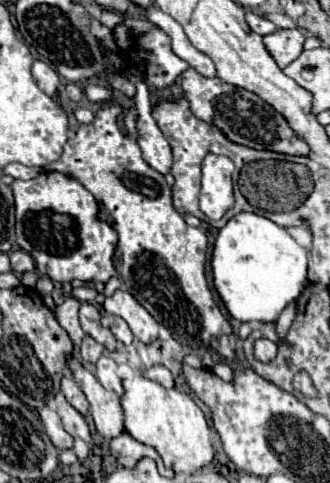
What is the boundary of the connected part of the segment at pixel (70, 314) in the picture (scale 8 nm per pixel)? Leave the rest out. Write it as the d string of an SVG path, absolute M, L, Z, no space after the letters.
M68 297L62 305L58 305L54 309L54 315L56 315L58 323L66 329L66 333L70 335L76 349L80 347L80 343L84 339L84 331L82 331L80 323L78 323L78 307L80 307L80 301L74 299L74 297Z

